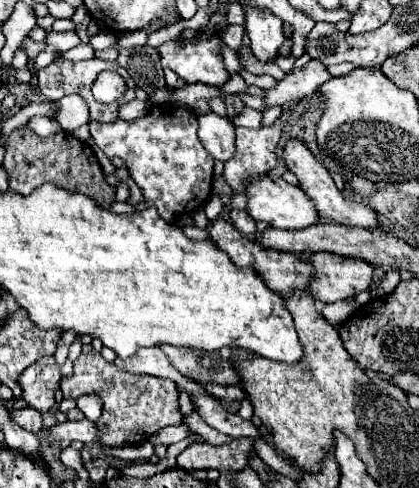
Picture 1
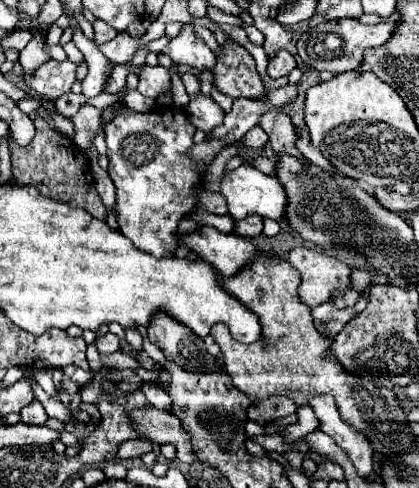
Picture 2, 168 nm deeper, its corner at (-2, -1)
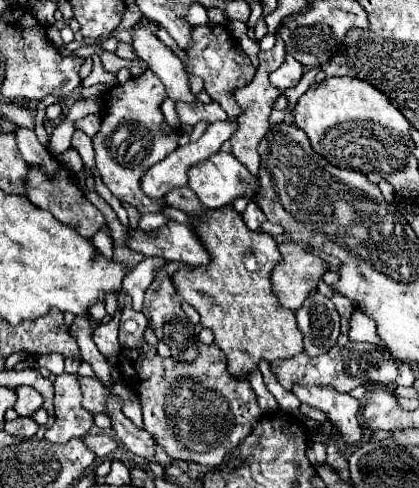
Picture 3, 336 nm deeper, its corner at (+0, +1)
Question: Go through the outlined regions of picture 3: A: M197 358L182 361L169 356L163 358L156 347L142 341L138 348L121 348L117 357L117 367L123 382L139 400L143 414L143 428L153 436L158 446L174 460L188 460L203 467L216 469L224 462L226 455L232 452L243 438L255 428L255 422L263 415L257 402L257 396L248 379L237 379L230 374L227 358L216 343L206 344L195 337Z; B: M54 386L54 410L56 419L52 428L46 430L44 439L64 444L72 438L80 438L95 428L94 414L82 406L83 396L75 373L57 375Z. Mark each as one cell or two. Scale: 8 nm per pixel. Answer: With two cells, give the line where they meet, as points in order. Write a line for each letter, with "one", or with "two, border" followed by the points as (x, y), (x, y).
A: one
B: one

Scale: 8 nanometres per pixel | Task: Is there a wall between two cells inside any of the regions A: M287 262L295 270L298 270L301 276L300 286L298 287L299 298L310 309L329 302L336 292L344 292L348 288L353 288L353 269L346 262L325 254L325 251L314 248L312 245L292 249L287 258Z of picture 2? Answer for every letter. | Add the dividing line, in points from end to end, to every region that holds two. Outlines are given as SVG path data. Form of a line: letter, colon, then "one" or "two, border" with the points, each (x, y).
A: one

